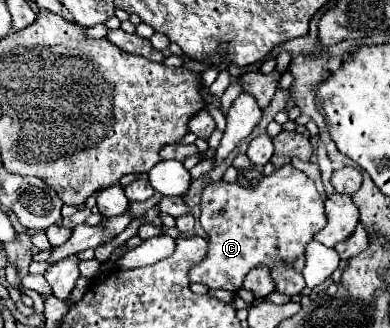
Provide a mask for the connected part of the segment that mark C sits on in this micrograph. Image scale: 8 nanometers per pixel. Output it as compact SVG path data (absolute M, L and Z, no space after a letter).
M286 164L282 170L274 170L270 176L264 176L254 188L242 188L240 184L226 184L224 180L208 184L202 192L202 214L200 224L208 236L208 254L206 258L190 270L192 282L202 282L210 288L224 288L238 292L242 288L244 276L258 264L266 264L272 270L275 289L288 296L296 296L306 287L304 278L292 268L292 260L304 254L306 244L326 226L324 200L320 198L314 182L292 164Z

